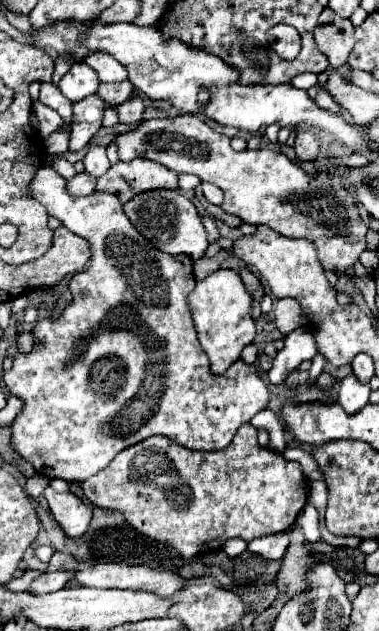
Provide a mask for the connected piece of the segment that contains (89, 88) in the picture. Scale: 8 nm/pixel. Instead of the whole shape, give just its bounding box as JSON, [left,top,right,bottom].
[58,62,100,102]

